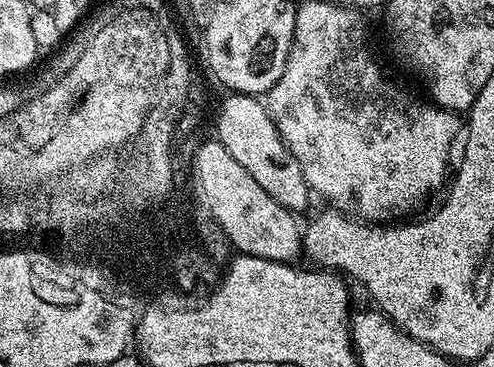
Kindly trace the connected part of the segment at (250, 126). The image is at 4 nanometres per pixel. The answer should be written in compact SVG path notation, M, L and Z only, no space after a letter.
M233 92L225 97L229 98L222 100L221 111L217 114L216 141L221 142L223 148L227 148L227 152L231 152L231 156L235 156L235 160L239 160L239 164L243 164L243 168L247 168L247 172L251 172L252 178L259 183L259 188L263 188L263 192L267 192L267 196L271 196L271 200L275 200L283 208L294 212L307 209L309 198L311 199L309 185L299 168L299 162L291 156L285 141L279 136L269 115L268 105L260 97L251 94Z

